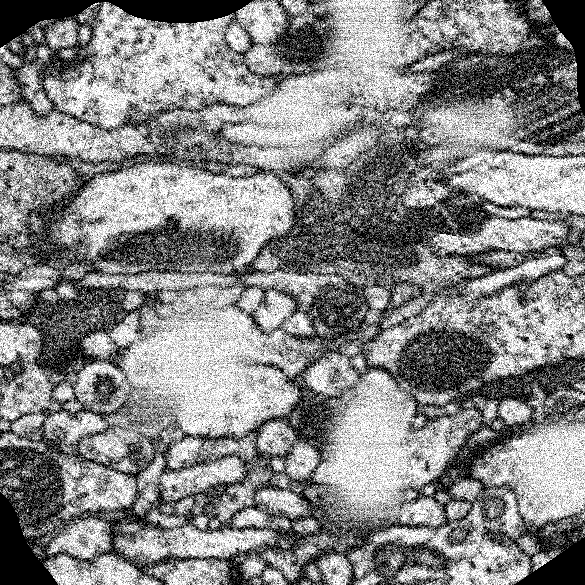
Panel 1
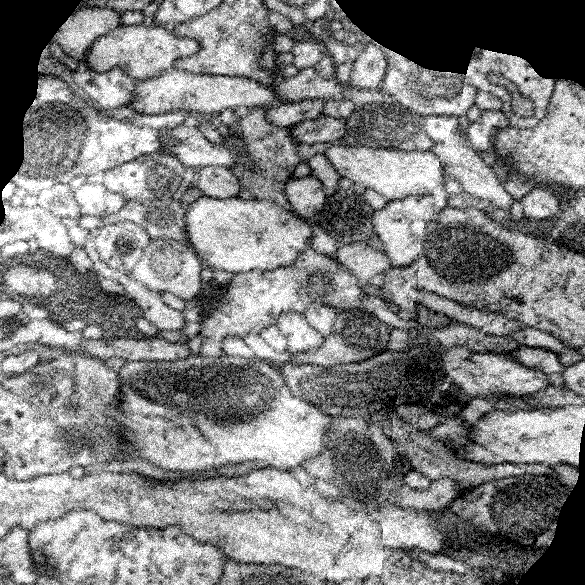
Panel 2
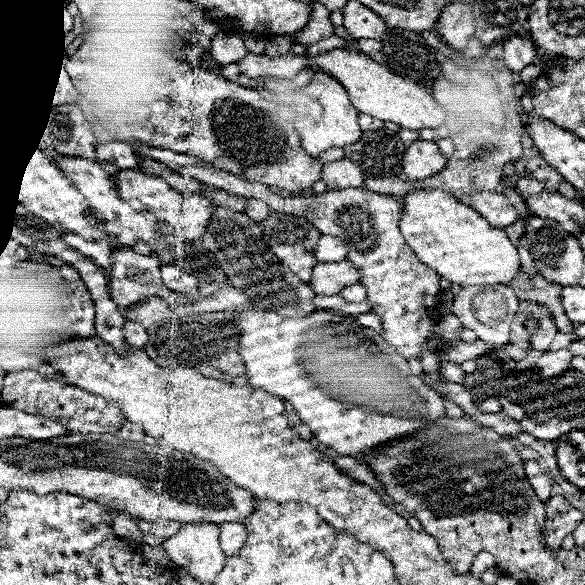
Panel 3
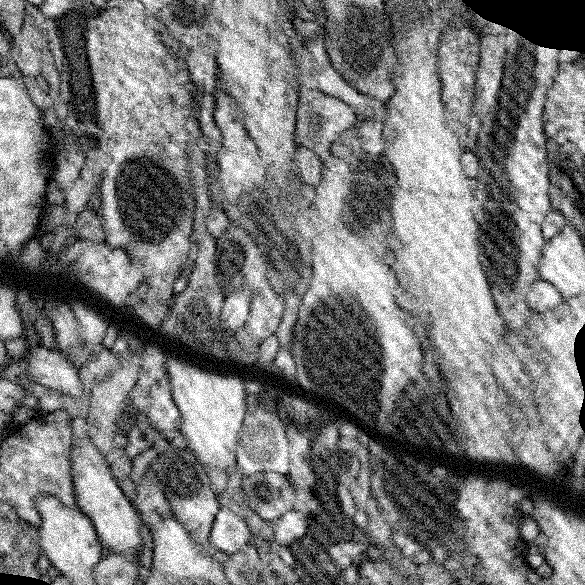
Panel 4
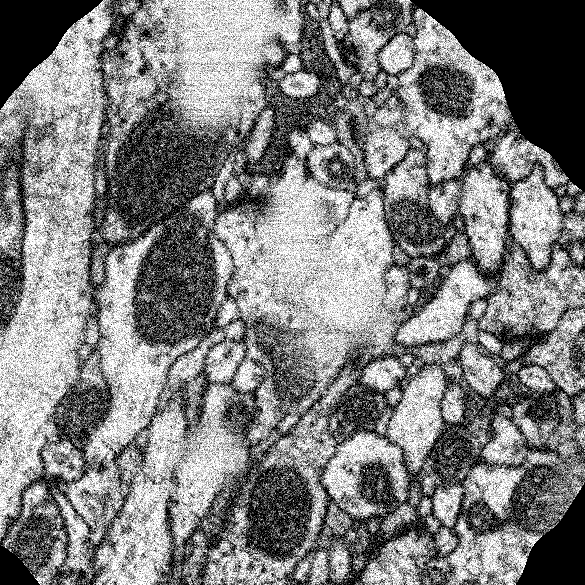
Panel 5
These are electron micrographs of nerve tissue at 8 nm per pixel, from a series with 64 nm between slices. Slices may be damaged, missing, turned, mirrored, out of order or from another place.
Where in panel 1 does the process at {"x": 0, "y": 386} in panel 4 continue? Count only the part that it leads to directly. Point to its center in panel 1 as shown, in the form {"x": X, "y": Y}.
{"x": 276, "y": 581}

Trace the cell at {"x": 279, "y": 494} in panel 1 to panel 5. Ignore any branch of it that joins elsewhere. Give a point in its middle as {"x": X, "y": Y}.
{"x": 452, "y": 409}

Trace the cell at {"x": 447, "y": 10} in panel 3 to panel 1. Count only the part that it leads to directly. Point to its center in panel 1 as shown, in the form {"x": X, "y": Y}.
{"x": 335, "y": 569}

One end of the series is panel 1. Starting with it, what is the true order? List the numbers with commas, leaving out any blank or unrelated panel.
1, 2, 3, 4, 5

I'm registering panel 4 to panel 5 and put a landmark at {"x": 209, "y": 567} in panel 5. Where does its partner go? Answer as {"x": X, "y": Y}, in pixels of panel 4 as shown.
{"x": 190, "y": 111}

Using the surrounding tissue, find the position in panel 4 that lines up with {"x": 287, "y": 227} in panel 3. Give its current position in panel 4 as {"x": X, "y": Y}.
{"x": 227, "y": 260}

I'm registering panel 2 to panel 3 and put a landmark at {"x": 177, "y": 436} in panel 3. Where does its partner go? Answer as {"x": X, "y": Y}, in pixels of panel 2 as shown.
{"x": 316, "y": 563}

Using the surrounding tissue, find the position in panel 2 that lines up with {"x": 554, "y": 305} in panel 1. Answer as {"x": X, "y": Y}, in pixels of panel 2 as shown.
{"x": 576, "y": 310}

